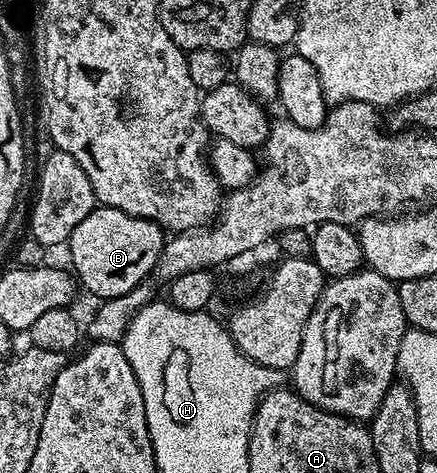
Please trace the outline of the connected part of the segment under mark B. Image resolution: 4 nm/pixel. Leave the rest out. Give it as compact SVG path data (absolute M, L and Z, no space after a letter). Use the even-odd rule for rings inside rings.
M99 204L93 212L89 212L89 216L85 216L85 220L81 220L81 224L77 224L77 228L73 228L69 239L70 269L78 285L96 294L96 299L125 296L125 292L152 277L164 241L165 231L156 222L129 216L117 208Z

